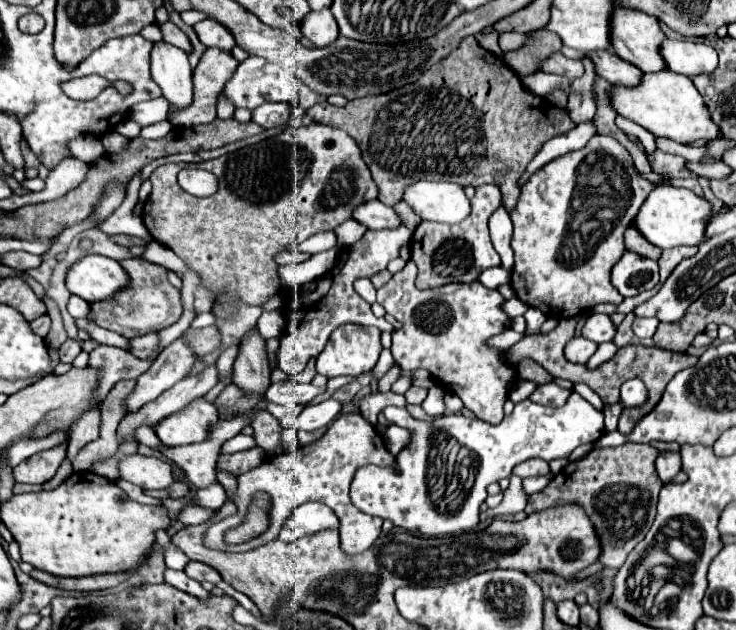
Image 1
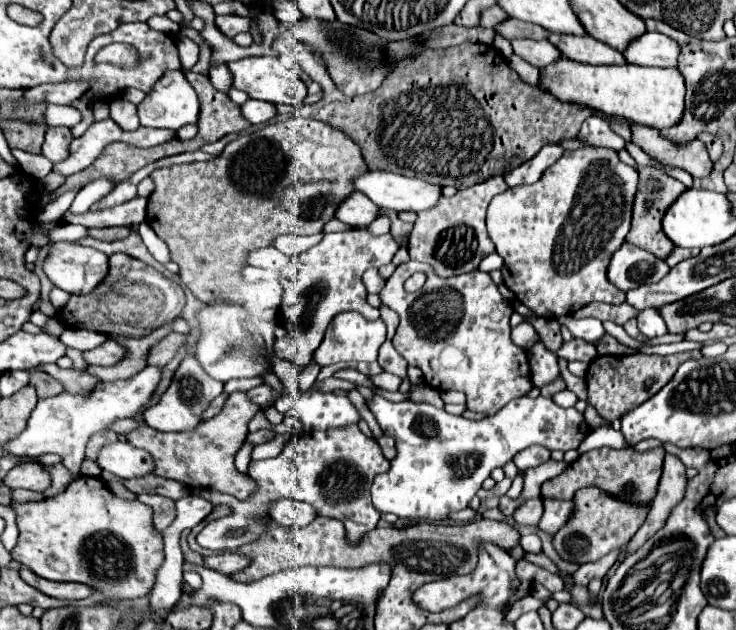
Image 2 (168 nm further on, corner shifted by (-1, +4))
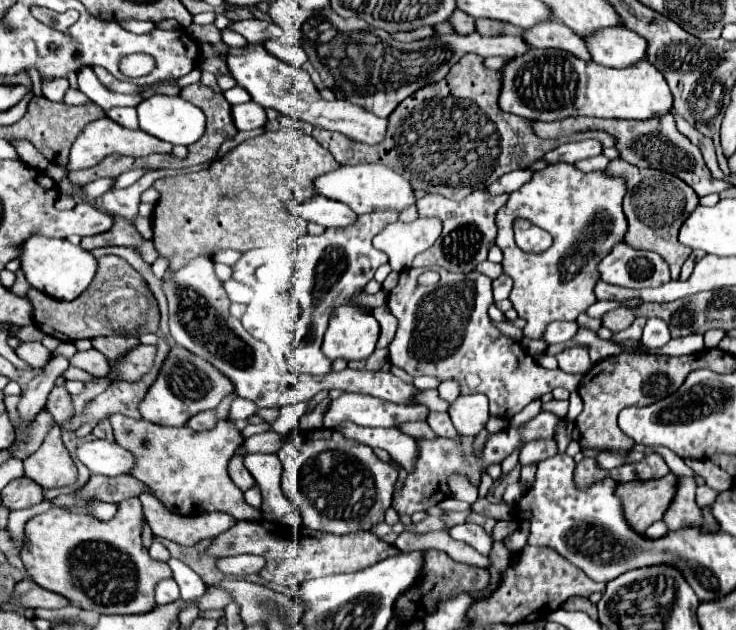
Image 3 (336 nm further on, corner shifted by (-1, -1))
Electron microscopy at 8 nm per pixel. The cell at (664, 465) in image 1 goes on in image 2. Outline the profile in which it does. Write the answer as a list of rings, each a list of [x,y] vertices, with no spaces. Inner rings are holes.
[[[666,455],[664,473],[662,473],[662,479],[658,485],[658,493],[652,501],[652,511],[648,513],[644,525],[638,529],[634,539],[630,541],[628,553],[634,553],[638,547],[644,545],[644,541],[648,541],[648,537],[652,537],[652,533],[656,533],[664,527],[668,513],[672,513],[672,509],[684,499],[686,483],[688,483],[686,467],[678,461],[678,457]]]

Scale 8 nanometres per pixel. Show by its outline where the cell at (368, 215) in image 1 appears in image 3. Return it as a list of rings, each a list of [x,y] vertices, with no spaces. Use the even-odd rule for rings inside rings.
[[[316,196],[308,202],[292,200],[288,202],[288,208],[292,214],[308,222],[322,224],[326,228],[346,228],[346,226],[352,226],[358,218],[358,214],[346,204],[336,202],[332,198],[324,198],[324,196]]]

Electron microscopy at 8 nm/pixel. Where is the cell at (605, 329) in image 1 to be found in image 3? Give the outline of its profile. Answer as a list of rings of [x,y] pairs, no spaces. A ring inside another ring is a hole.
[[[552,322],[544,332],[544,340],[548,344],[564,344],[570,342],[578,334],[578,322]]]

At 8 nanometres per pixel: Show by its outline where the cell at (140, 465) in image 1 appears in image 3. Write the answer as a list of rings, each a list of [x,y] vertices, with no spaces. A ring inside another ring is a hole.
[[[94,440],[78,446],[78,458],[92,474],[102,476],[122,476],[130,474],[130,470],[136,466],[136,458],[130,450],[124,450],[116,442],[106,440]]]

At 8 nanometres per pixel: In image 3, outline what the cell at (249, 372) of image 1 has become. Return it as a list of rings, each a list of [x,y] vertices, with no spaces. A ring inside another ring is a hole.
[[[112,414],[110,424],[114,438],[126,450],[136,454],[136,470],[132,476],[144,482],[150,492],[176,514],[198,514],[202,512],[226,512],[236,520],[260,520],[262,510],[246,504],[242,490],[230,480],[226,466],[238,446],[242,444],[242,432],[230,418],[218,420],[212,430],[194,432],[188,426],[168,428],[156,426],[144,420],[132,420],[122,414]]]

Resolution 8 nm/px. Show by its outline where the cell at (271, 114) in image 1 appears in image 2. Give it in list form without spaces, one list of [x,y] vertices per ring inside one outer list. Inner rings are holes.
[[[248,99],[240,109],[242,109],[242,117],[252,125],[260,125],[276,117],[276,107],[272,103],[264,103],[258,99]]]

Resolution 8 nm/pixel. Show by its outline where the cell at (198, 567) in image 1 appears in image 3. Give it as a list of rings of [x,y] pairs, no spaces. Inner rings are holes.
[[[240,554],[240,556],[228,556],[218,558],[216,568],[228,576],[246,576],[246,574],[258,574],[264,568],[264,558],[254,554]]]

